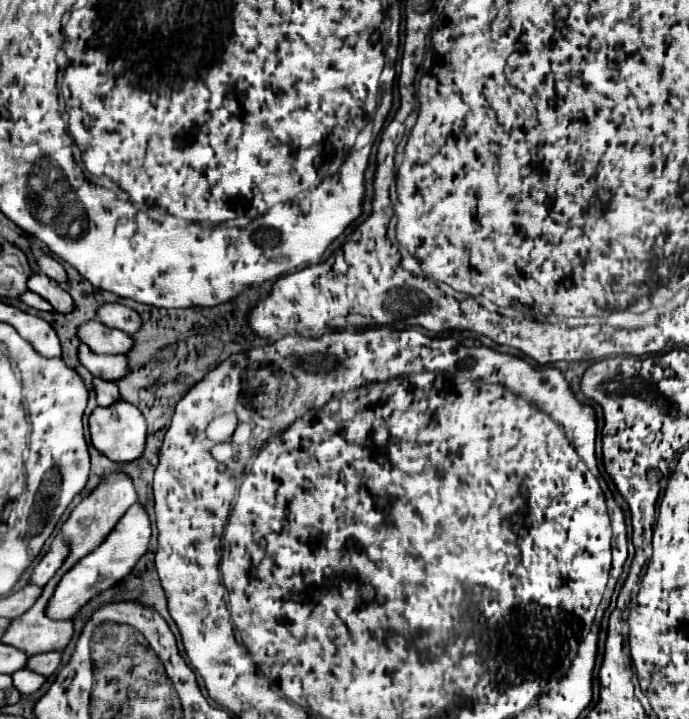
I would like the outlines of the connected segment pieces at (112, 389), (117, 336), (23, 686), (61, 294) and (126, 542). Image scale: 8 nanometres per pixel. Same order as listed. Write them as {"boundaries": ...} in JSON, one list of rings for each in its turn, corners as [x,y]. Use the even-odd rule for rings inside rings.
{"boundaries":[[[[94,378],[94,390],[96,390],[98,406],[102,406],[102,408],[108,406],[108,404],[114,404],[116,400],[120,400],[120,392],[118,392],[118,386],[114,382]]],[[[88,322],[80,326],[78,336],[96,354],[128,354],[134,348],[134,338],[100,322]]],[[[24,668],[24,670],[14,672],[12,680],[14,680],[14,686],[20,690],[20,694],[26,696],[26,694],[36,692],[46,682],[46,676],[40,676],[36,672],[28,672],[28,668]]],[[[32,274],[32,278],[28,280],[28,288],[40,294],[44,300],[48,300],[60,314],[70,314],[74,310],[72,296],[60,284],[46,278],[44,274]]],[[[136,502],[120,518],[120,522],[114,526],[114,530],[106,536],[106,540],[62,576],[60,584],[56,586],[54,596],[50,598],[50,604],[46,610],[48,616],[52,616],[54,620],[68,620],[68,618],[76,616],[78,610],[84,604],[88,604],[94,596],[98,596],[104,590],[114,588],[118,582],[122,582],[126,576],[130,576],[130,572],[134,570],[138,560],[148,552],[150,536],[152,536],[152,526],[150,526],[148,512],[142,502]]]]}

